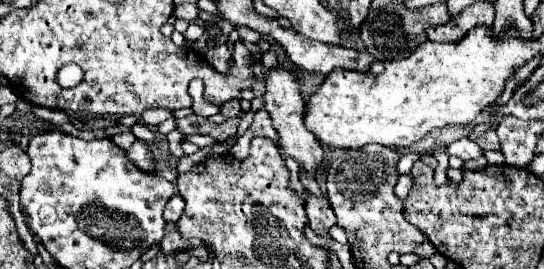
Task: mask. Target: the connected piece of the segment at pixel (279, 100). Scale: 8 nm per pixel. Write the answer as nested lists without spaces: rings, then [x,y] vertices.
[[[277,64],[273,68],[265,68],[265,96],[263,96],[263,102],[265,102],[265,110],[269,112],[269,118],[273,122],[273,128],[277,130],[279,134],[279,150],[281,154],[285,156],[291,156],[299,162],[301,170],[305,170],[305,174],[309,178],[315,178],[315,172],[319,168],[319,164],[323,162],[323,148],[321,144],[317,142],[317,138],[305,128],[303,124],[303,114],[305,114],[305,102],[303,102],[303,96],[299,92],[299,82],[297,82],[297,76],[293,74],[293,70]]]

